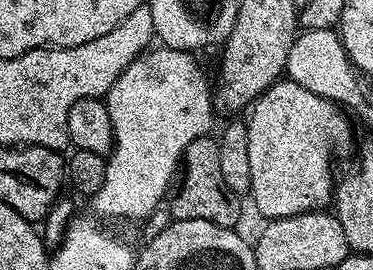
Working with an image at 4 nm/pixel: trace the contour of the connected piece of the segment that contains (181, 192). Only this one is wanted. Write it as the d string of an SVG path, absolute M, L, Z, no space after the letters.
M210 134L196 138L184 150L180 175L168 196L171 217L174 220L211 220L221 228L234 228L242 216L241 202L240 196L224 182L217 139Z

